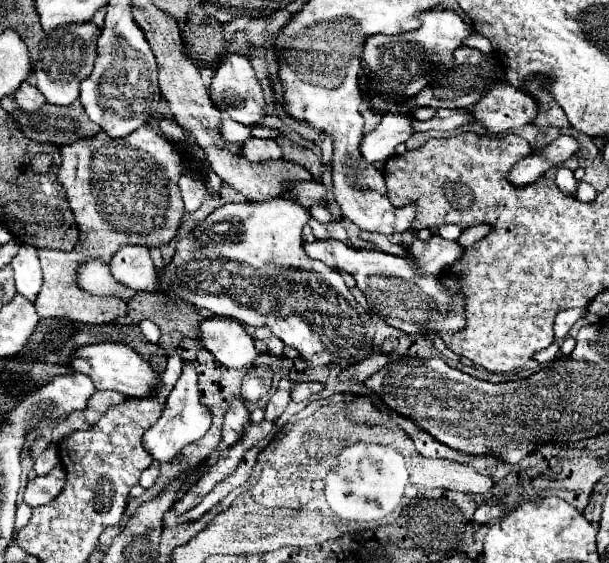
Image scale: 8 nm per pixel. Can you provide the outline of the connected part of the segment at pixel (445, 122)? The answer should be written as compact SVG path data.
M440 109L430 121L416 121L416 133L440 129L440 131L456 131L474 121L470 109Z

